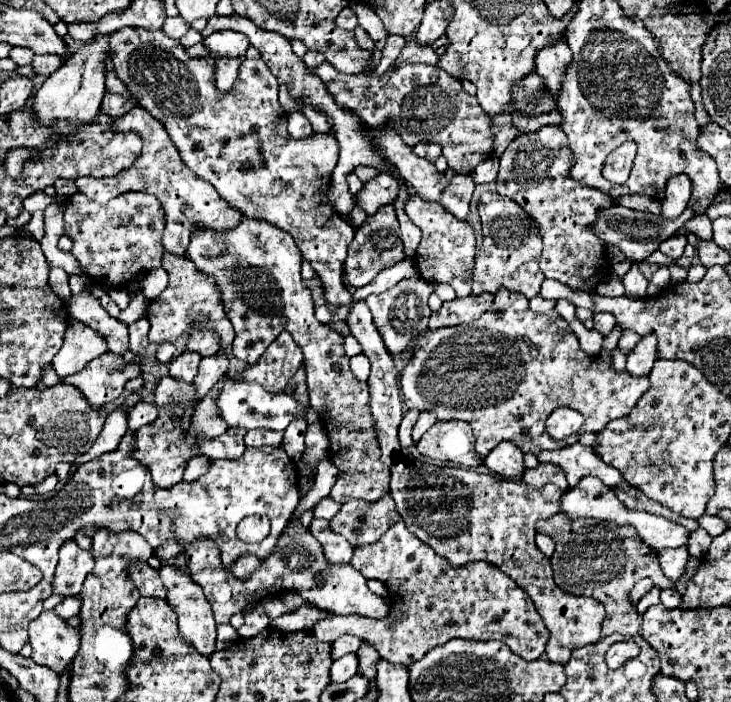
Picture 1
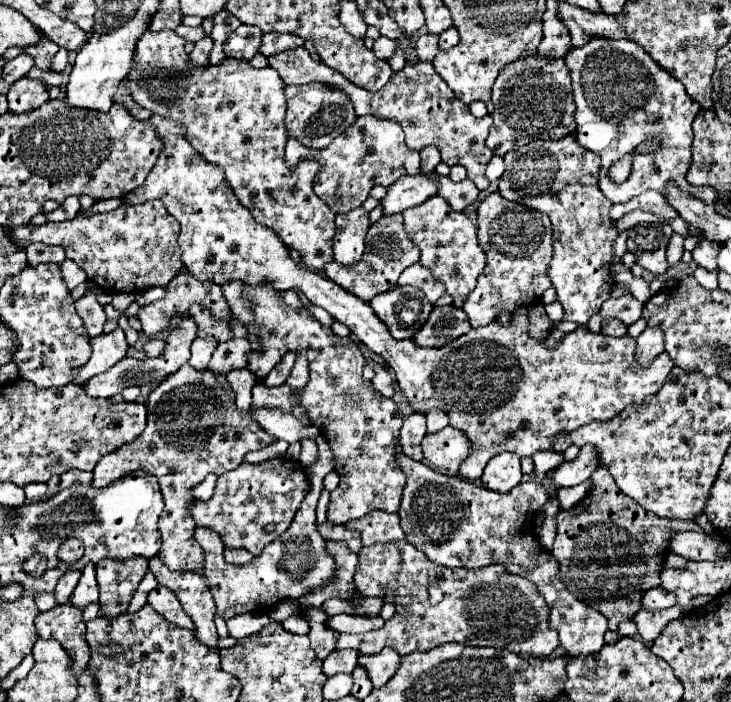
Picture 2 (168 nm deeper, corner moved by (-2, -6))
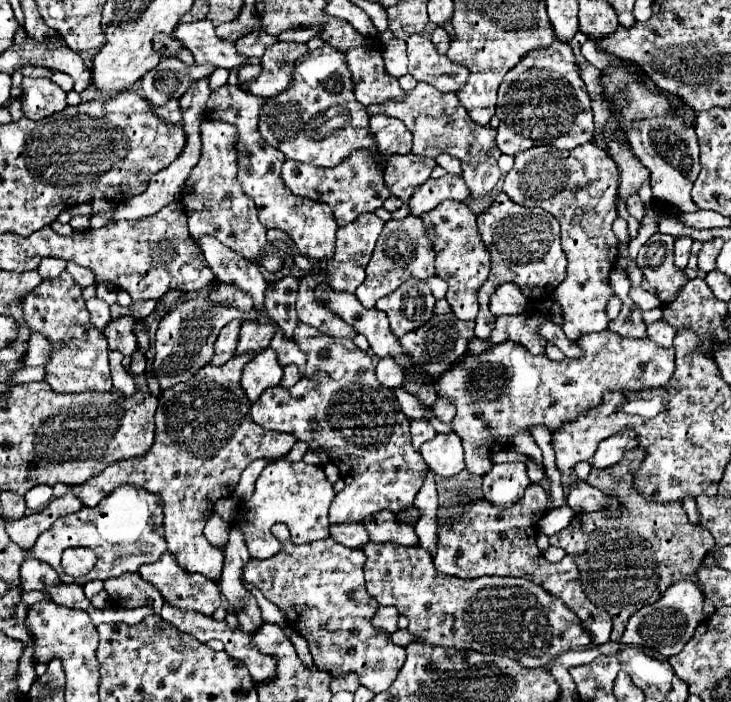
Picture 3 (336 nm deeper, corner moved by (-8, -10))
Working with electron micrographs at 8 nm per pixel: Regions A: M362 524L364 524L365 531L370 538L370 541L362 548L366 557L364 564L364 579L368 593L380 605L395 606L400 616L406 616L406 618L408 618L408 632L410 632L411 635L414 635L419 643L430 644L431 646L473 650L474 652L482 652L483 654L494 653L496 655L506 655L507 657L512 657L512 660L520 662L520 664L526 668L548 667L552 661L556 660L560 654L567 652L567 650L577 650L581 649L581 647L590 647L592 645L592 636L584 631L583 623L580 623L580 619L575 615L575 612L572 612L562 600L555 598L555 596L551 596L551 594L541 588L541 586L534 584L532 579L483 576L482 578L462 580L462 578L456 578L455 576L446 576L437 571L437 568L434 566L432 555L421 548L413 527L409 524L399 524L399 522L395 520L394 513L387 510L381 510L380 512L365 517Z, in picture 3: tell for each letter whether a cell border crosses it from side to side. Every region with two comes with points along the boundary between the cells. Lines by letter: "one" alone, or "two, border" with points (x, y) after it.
A: two, border (370, 541), (393, 542), (407, 546), (418, 545)

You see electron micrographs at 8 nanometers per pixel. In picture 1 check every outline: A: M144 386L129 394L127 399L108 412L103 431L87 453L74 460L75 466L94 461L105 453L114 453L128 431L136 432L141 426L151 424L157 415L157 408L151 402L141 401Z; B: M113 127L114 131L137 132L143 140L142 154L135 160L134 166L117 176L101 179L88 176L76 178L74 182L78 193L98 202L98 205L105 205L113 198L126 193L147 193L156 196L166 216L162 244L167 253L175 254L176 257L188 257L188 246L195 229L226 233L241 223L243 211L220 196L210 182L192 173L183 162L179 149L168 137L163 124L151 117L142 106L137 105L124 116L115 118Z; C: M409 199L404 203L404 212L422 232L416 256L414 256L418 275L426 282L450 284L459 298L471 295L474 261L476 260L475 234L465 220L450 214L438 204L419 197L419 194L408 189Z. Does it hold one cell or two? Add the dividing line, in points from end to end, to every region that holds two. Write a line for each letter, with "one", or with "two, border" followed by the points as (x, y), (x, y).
A: two, border (140, 401), (135, 402), (125, 410), (128, 430)
B: one
C: one

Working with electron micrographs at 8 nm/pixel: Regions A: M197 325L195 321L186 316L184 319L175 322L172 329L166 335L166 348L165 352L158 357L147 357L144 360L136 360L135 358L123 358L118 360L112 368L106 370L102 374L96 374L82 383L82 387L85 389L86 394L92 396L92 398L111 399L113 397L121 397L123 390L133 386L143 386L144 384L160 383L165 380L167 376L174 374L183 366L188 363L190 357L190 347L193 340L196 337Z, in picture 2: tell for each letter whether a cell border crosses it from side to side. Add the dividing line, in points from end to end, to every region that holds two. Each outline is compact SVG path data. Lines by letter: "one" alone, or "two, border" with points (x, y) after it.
A: one

